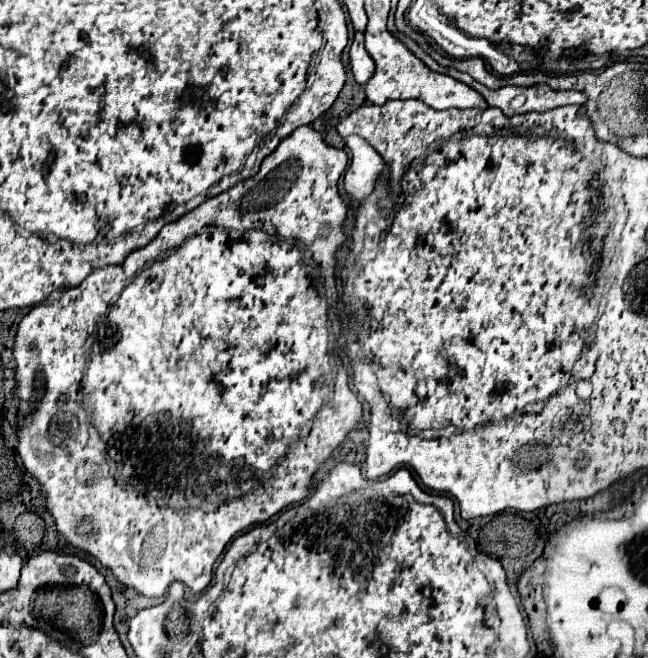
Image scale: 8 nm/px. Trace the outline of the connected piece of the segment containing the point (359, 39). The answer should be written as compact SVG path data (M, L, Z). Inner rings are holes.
M355 31L355 39L351 43L351 51L349 51L349 61L351 61L351 71L355 75L355 81L359 85L365 85L367 79L373 75L375 71L375 63L369 57L369 53L365 51L363 45L363 31Z

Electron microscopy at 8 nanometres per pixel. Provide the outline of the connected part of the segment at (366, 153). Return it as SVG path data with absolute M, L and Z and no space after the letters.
M349 135L343 137L343 143L351 151L351 165L345 171L343 185L355 201L361 201L373 191L379 175L387 179L389 173L385 169L385 161L381 159L381 155L363 137Z

